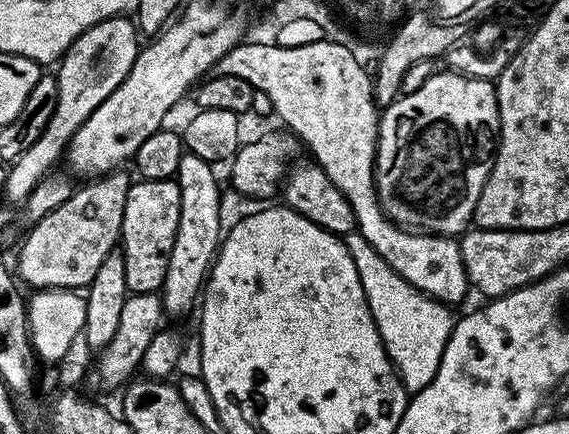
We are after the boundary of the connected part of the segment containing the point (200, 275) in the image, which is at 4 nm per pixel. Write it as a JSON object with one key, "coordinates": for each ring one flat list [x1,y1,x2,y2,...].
{"coordinates":[[186,152,175,176,180,194,178,232,170,252,166,280,160,289,161,306,169,319,195,307,222,241,219,234,222,188,218,186,213,170,211,163]]}

